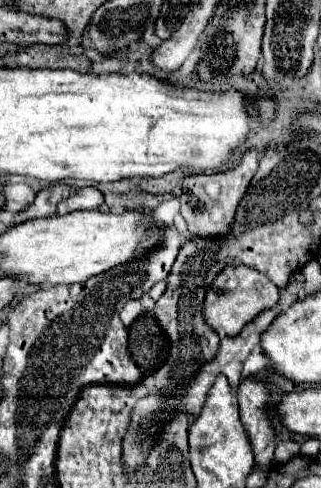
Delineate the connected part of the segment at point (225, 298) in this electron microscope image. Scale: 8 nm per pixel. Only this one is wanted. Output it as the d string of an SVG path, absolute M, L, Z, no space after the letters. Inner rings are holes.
M227 266L223 272L215 276L213 284L207 288L203 300L203 320L221 336L233 338L263 308L273 308L277 300L279 300L279 288L271 280L267 280L267 276L247 266Z

